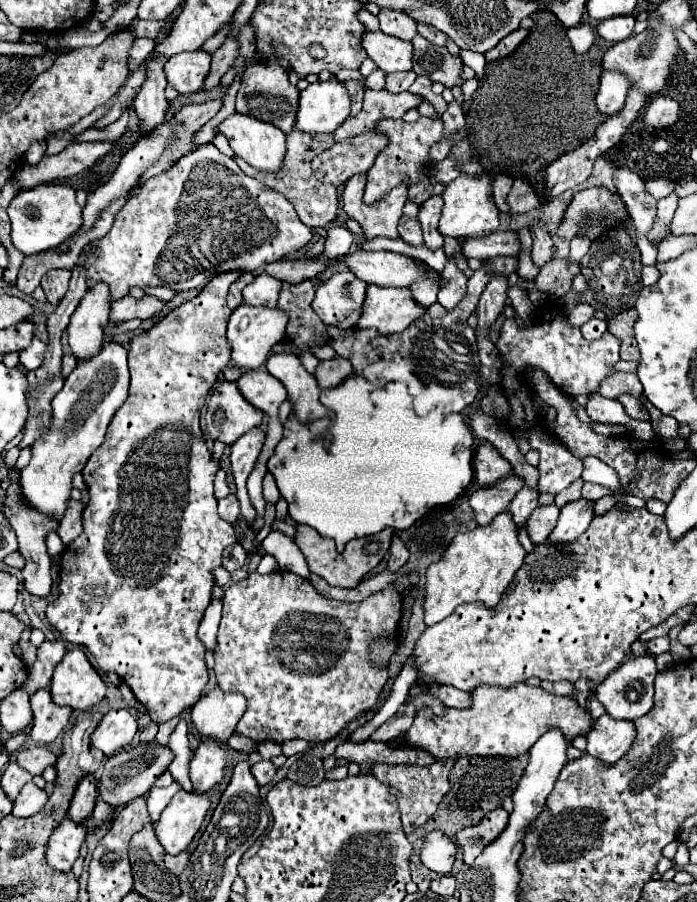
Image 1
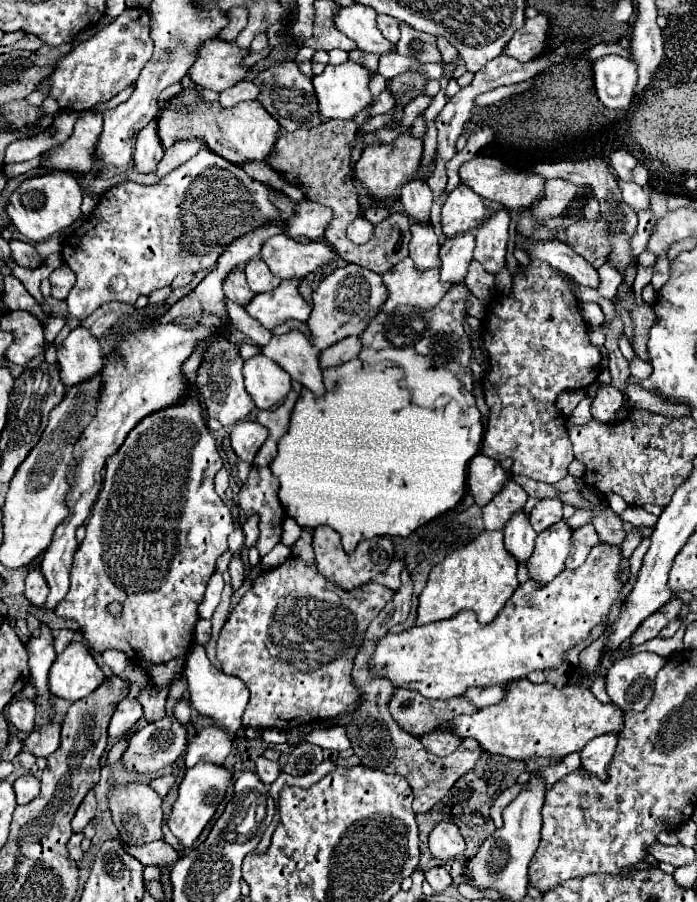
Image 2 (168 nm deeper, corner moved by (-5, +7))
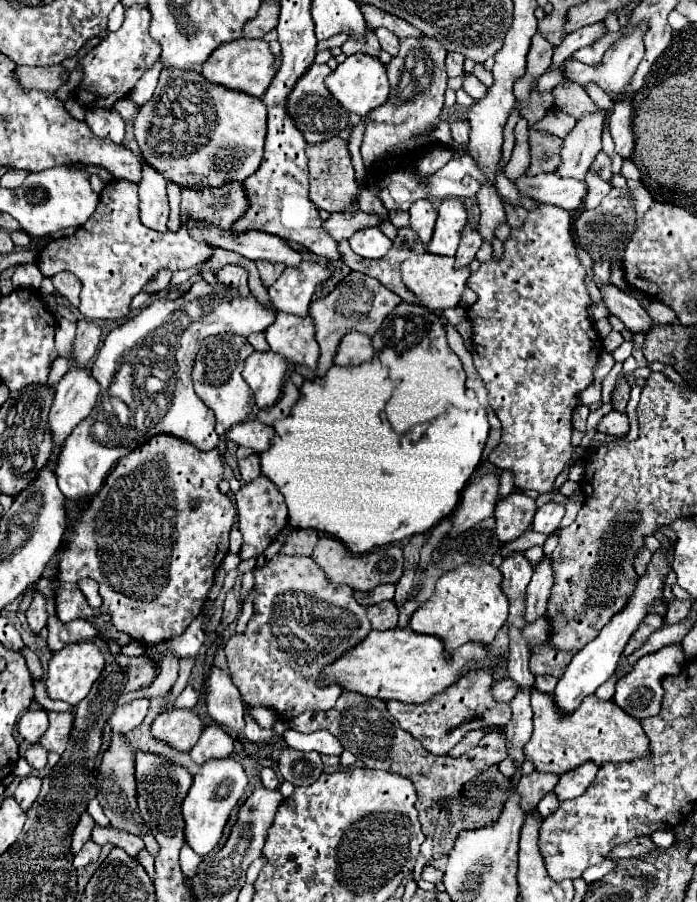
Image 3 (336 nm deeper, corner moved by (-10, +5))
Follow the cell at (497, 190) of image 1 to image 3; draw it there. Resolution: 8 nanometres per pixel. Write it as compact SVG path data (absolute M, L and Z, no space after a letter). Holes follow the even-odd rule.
M605 111L583 115L571 135L565 139L561 149L563 163L557 169L563 177L583 179L587 169L591 167L595 155L601 151L601 129L605 121Z

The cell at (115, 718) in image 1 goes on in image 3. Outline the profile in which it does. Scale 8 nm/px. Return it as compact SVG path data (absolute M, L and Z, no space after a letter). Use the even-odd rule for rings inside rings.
M133 699L113 711L113 715L109 717L109 725L113 731L125 735L137 725L141 725L141 721L147 715L147 709L149 709L149 699Z

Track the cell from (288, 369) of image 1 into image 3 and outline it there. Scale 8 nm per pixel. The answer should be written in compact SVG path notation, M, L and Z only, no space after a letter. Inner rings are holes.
M277 313L277 321L265 329L271 351L281 353L293 363L307 365L311 371L317 367L319 345L315 341L315 325L311 315L297 317Z

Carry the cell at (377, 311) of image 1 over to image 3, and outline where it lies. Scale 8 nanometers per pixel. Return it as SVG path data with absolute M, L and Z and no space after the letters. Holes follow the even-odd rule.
M423 253L403 261L401 273L403 273L403 283L407 285L407 289L413 291L423 301L423 305L427 305L429 309L443 311L459 303L459 297L465 289L465 281L471 275L471 269L469 267L455 269L455 257L439 257L439 255Z

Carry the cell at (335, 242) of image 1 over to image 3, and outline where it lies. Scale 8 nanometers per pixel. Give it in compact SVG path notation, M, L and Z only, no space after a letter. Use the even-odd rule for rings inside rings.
M377 227L357 231L349 239L349 245L357 255L361 255L365 259L379 259L391 249L391 241Z

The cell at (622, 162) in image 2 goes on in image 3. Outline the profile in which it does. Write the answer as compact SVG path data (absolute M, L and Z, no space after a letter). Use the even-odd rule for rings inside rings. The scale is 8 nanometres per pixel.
M615 103L615 111L611 115L611 135L615 141L615 151L629 159L633 151L633 105Z

